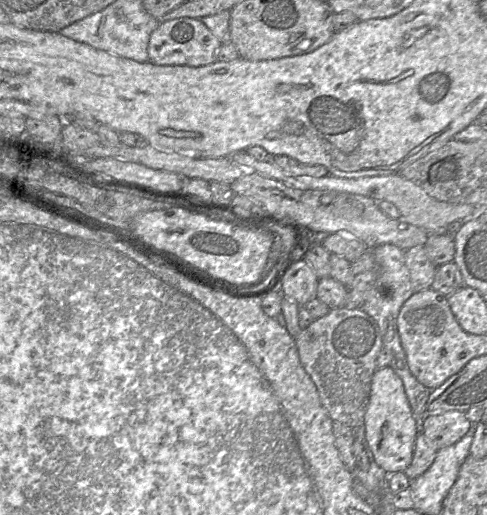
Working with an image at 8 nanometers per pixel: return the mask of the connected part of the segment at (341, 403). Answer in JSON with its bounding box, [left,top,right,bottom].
[295,308,383,428]

